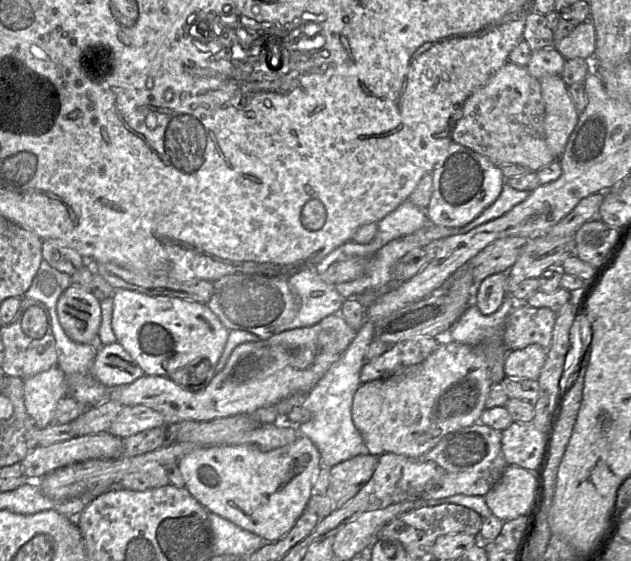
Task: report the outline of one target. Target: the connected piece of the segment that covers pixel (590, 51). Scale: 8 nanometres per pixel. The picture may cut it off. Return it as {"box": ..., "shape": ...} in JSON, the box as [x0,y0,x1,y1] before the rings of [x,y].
{"box":[553,20,596,62],"shape":[[[590,20],[575,25],[573,31],[555,42],[553,47],[566,60],[579,58],[593,62],[596,51],[595,27]]]}

